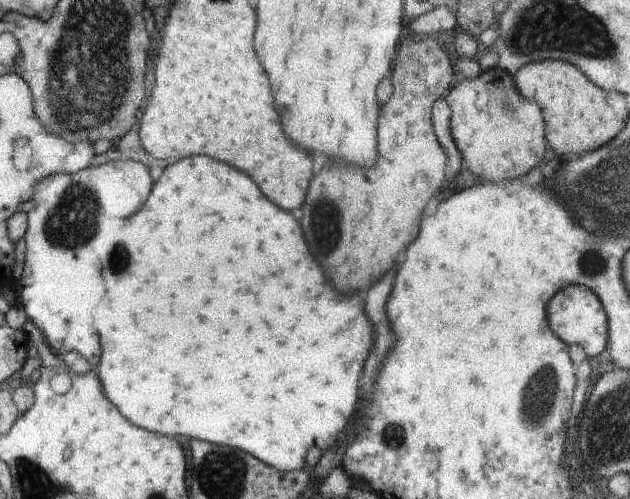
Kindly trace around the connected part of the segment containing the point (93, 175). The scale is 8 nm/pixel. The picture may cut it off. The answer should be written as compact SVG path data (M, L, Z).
M121 158L97 167L87 167L72 175L59 173L39 181L34 188L32 200L35 209L27 213L28 229L25 260L18 282L17 296L29 321L37 325L37 333L45 334L49 347L55 355L79 353L86 358L92 368L100 364L101 346L99 336L93 328L93 308L105 296L105 286L101 280L101 264L97 252L101 246L93 246L93 240L107 226L111 218L129 218L134 215L149 198L153 180L148 168L139 161Z

